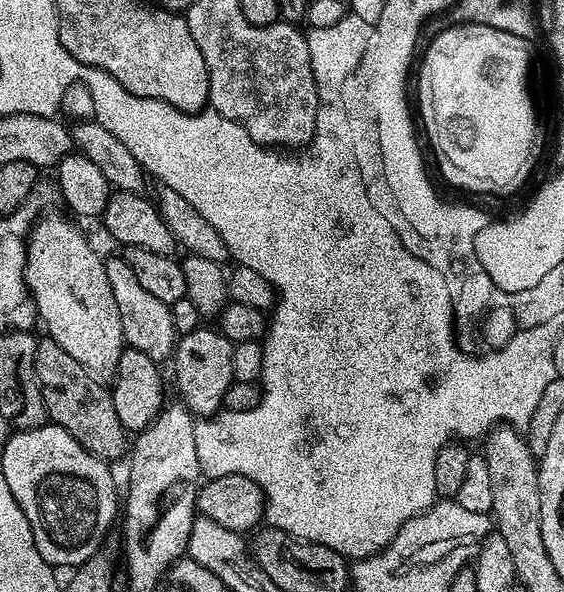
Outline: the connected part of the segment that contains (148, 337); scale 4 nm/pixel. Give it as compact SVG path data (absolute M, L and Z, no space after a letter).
M106 257L105 267L107 268L107 280L111 284L111 292L115 292L115 305L119 307L119 320L123 324L126 347L130 350L144 352L158 364L164 363L164 358L166 361L172 355L173 347L179 337L171 324L169 303L155 300L151 292L145 291L140 286L139 280L135 280L135 272L131 272L124 257Z

